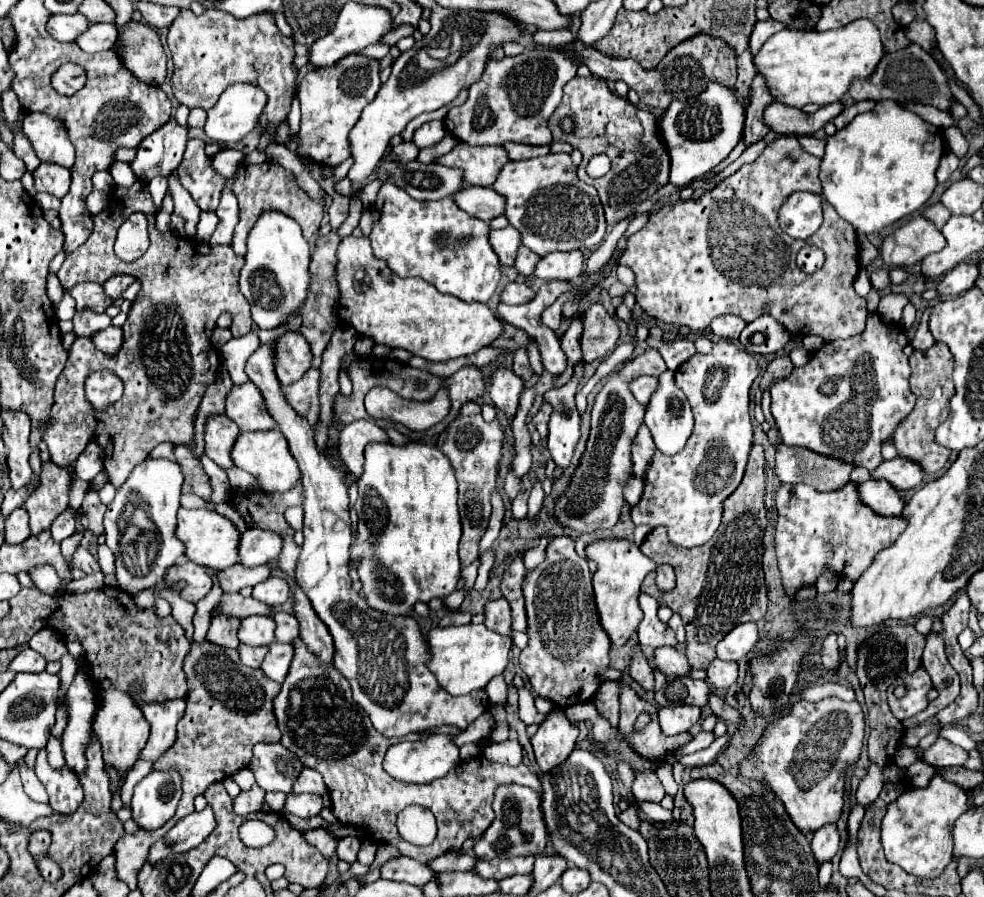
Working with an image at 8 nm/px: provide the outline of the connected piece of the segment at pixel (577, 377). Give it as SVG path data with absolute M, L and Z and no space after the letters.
M582 365L574 371L574 377L560 389L550 389L544 399L554 407L554 413L548 423L548 451L558 465L560 473L564 473L572 461L576 443L580 439L580 415L574 405L574 395L578 383L584 377Z

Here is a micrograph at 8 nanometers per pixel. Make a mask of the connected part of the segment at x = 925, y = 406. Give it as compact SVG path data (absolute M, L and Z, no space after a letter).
M934 343L926 351L914 351L910 357L910 389L916 395L916 407L914 411L898 425L894 433L894 443L898 449L898 455L914 459L916 463L922 465L926 473L934 473L946 465L950 459L950 449L942 447L934 439L934 431L940 423L944 423L950 415L950 397L954 395L954 383L952 383L952 353L946 347L946 343Z

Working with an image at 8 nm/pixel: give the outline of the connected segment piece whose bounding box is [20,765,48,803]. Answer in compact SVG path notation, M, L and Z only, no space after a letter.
M26 765L20 767L20 775L22 775L22 785L26 789L26 795L30 795L30 799L34 799L36 803L48 803L48 795L42 787L42 783L38 781L34 769L28 769Z

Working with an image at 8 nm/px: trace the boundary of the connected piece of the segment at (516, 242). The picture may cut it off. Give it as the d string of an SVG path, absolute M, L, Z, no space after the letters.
M510 225L506 229L490 231L490 243L492 243L492 249L496 251L500 263L514 267L518 247L522 245L522 237L518 235L518 231L514 231L514 227L510 227Z

